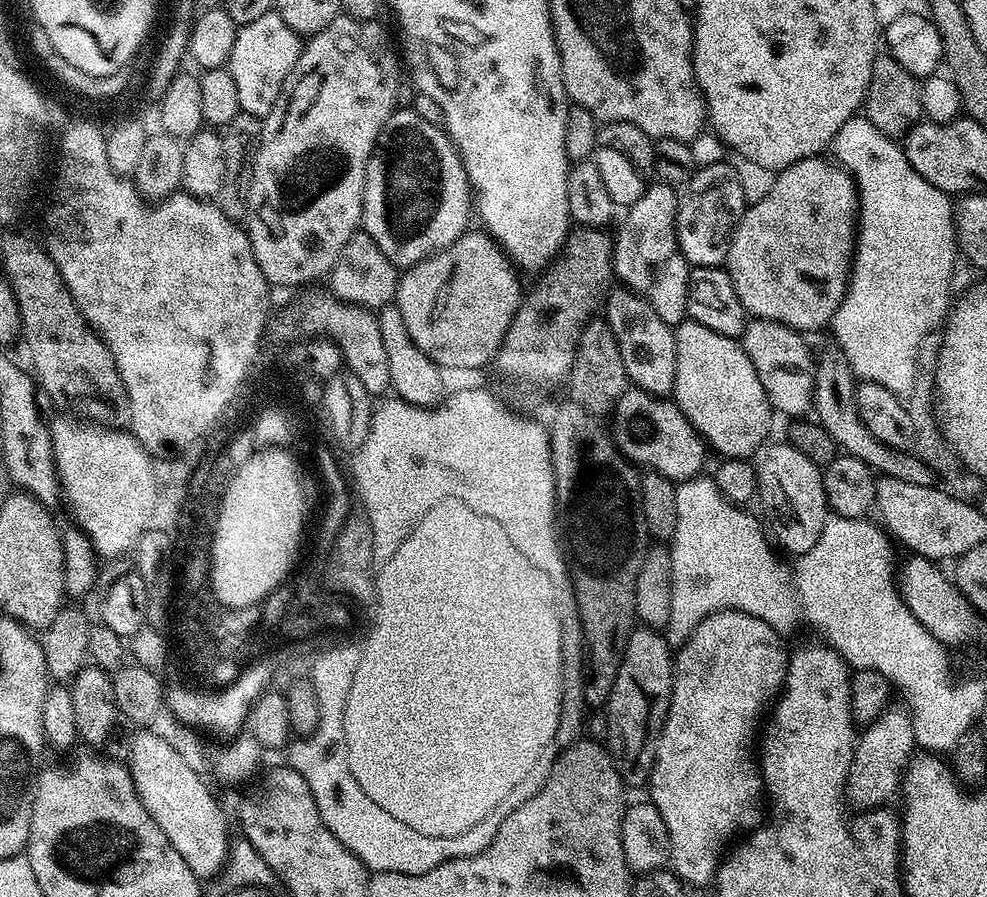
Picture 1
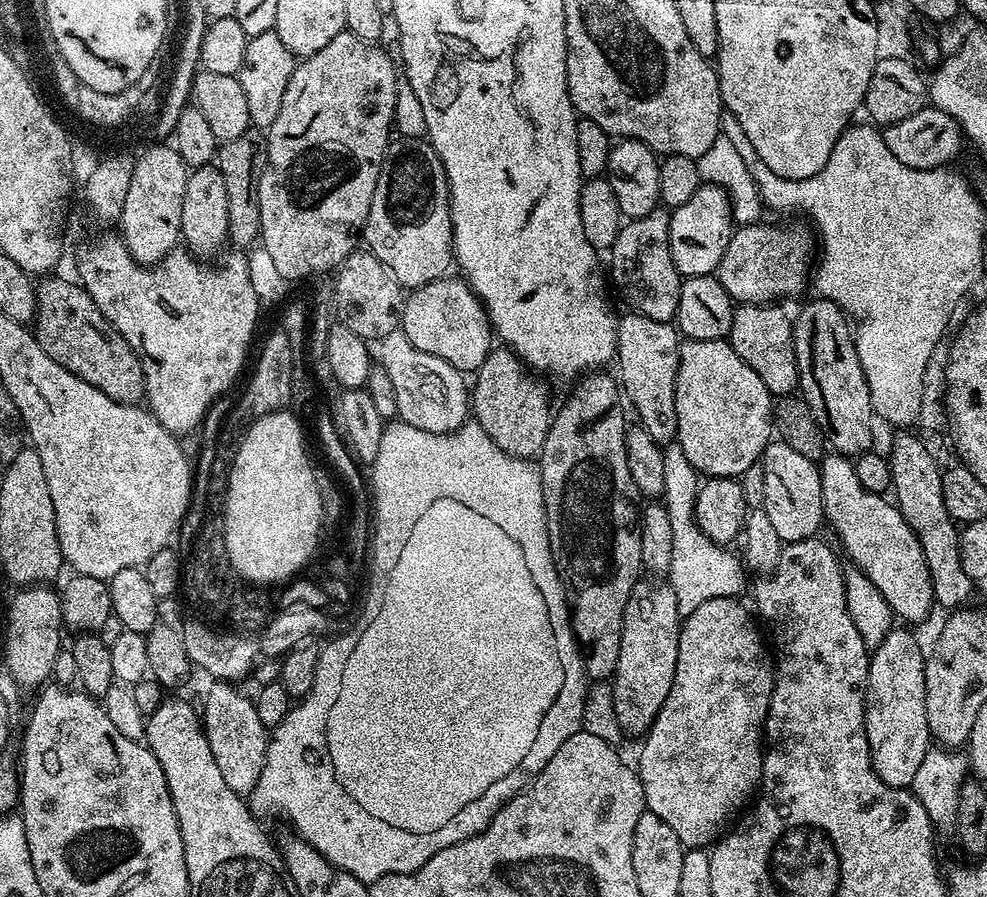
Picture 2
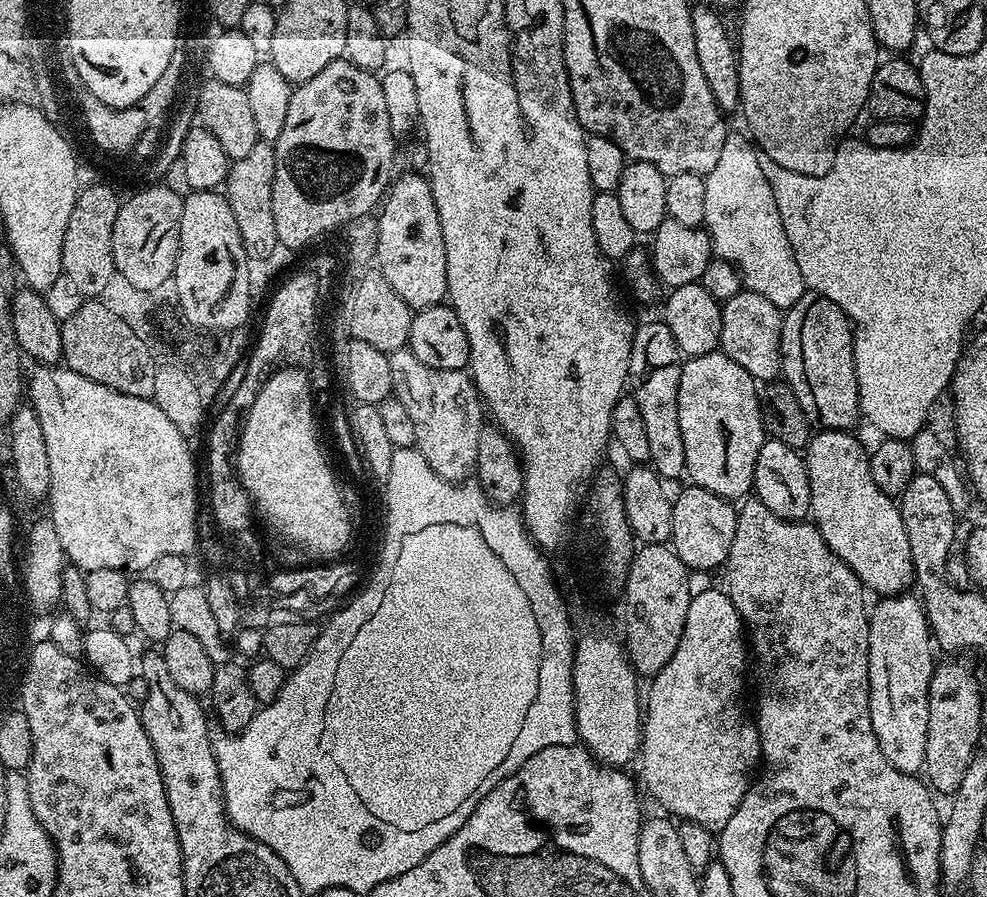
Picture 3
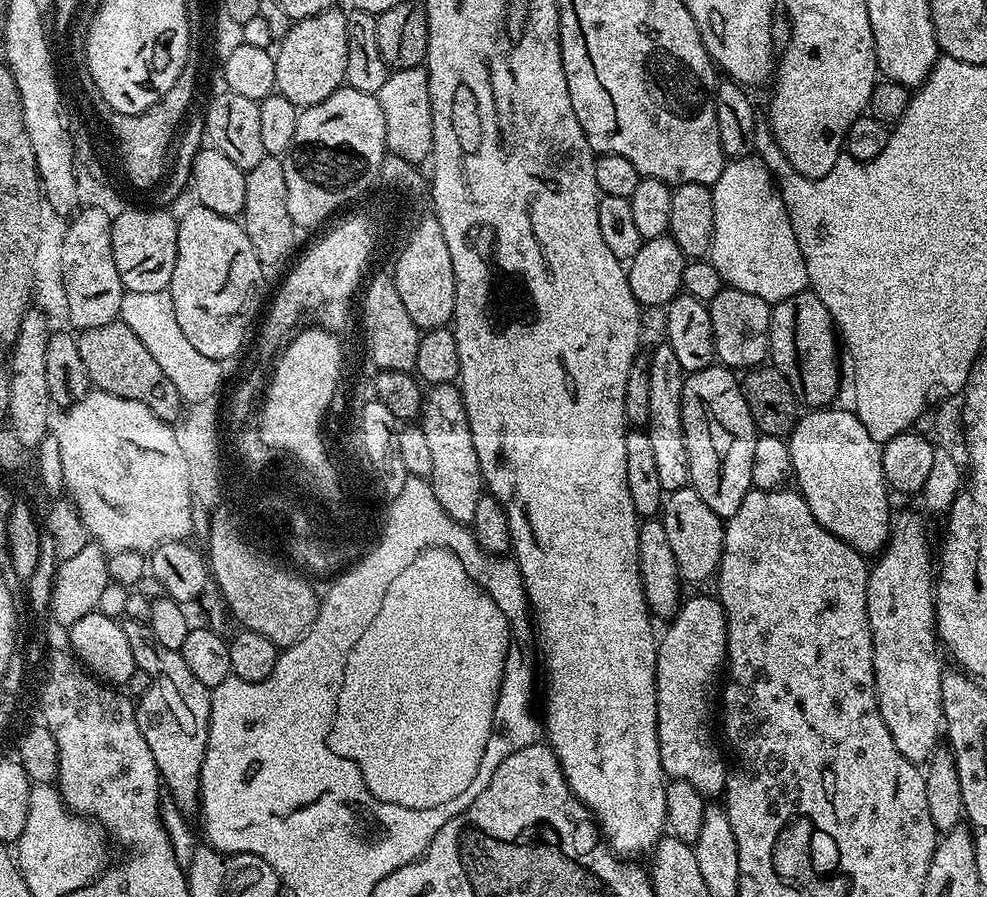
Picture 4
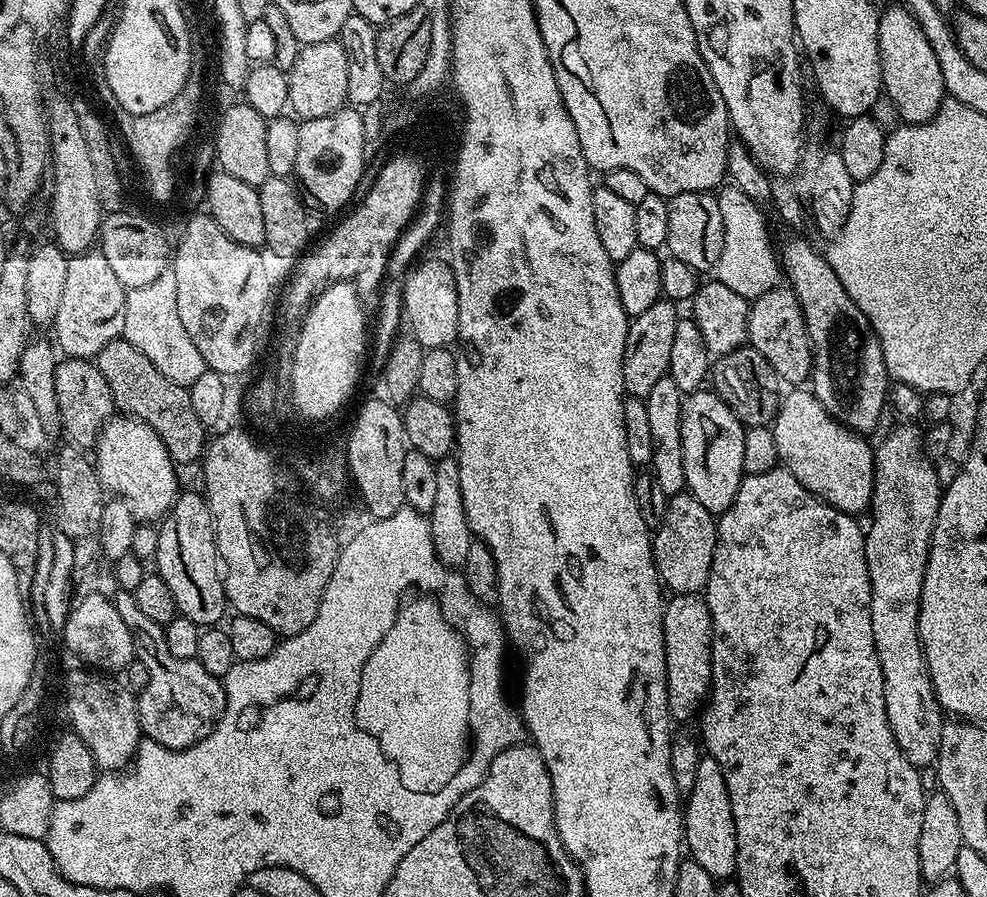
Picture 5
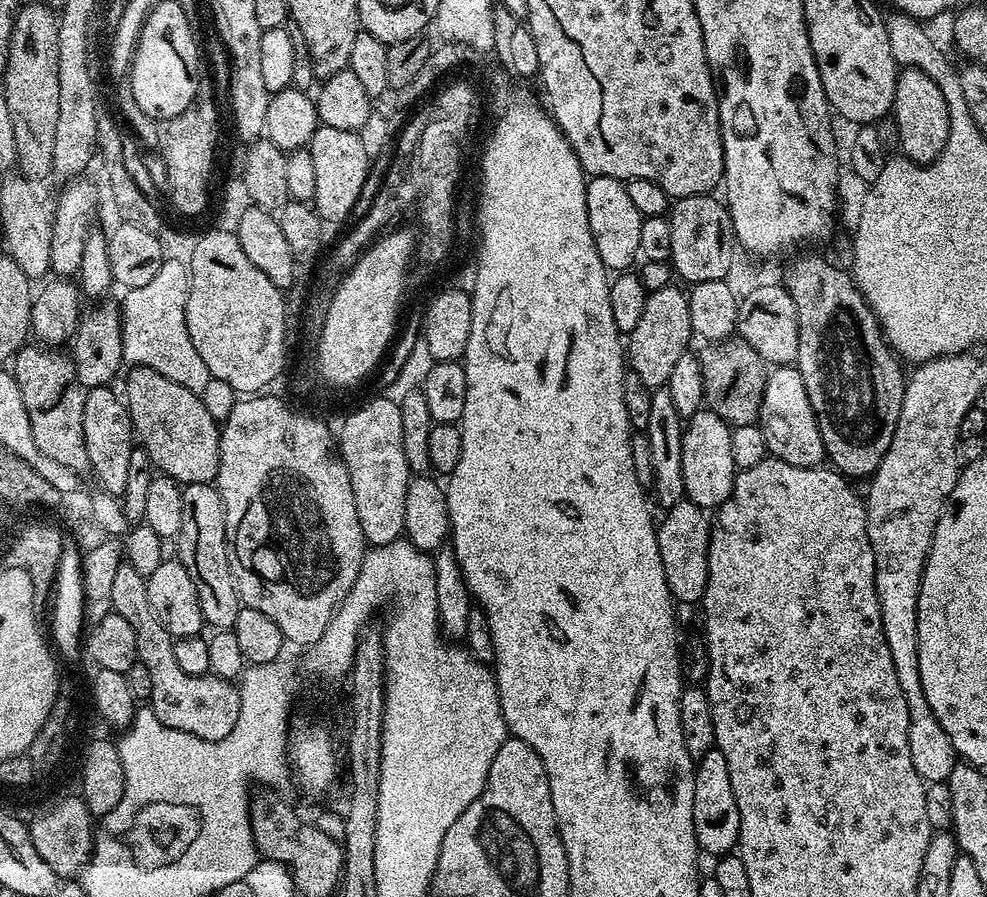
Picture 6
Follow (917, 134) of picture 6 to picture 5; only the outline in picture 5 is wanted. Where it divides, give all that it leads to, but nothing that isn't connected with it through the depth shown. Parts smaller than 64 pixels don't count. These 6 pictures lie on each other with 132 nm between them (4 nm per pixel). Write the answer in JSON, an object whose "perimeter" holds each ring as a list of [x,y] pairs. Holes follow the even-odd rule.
{"perimeter":[[[907,8],[883,9],[878,22],[878,50],[880,51],[880,83],[883,95],[890,97],[905,124],[925,124],[938,114],[946,93],[938,58],[926,42],[926,34]]]}

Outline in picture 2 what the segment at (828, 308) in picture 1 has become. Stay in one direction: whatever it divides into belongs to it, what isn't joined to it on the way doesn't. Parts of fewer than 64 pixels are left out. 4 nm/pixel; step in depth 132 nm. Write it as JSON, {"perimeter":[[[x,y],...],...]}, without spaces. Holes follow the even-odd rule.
{"perimeter":[[[765,222],[750,223],[740,227],[737,227],[733,231],[730,242],[726,246],[726,254],[722,254],[722,262],[714,273],[716,279],[722,282],[722,286],[726,290],[726,294],[732,296],[733,301],[740,304],[770,304],[773,302],[784,302],[780,300],[788,300],[791,296],[796,296],[804,287],[809,287],[810,273],[814,268],[814,232],[811,227],[803,228],[800,224],[764,224]]]}

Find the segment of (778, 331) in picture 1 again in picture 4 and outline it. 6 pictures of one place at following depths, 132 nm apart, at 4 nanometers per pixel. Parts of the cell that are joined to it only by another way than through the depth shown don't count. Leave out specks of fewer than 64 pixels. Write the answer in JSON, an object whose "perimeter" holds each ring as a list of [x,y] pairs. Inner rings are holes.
{"perimeter":[[[724,286],[715,298],[707,301],[707,306],[710,310],[710,322],[714,326],[716,360],[723,367],[751,370],[761,367],[769,359],[773,305],[755,294]]]}

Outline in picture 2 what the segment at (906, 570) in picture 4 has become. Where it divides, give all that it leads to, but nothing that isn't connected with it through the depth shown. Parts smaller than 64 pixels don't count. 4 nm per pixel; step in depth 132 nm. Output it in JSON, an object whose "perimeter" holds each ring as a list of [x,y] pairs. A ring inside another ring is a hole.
{"perimeter":[[[904,626],[893,627],[892,631],[886,634],[886,638],[882,638],[882,642],[875,645],[868,661],[868,688],[864,692],[864,725],[866,726],[866,738],[872,755],[872,769],[876,771],[878,778],[882,778],[882,782],[886,782],[895,788],[908,788],[914,782],[914,773],[917,772],[918,766],[922,766],[922,758],[926,758],[928,749],[933,743],[933,738],[926,722],[926,682],[924,681],[924,661],[926,656],[922,648],[920,652],[919,642],[907,632],[909,629],[900,627]]]}

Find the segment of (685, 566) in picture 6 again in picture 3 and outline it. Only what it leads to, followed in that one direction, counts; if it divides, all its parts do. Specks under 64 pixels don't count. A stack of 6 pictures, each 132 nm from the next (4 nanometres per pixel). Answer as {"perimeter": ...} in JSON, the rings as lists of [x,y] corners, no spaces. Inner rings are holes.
{"perimeter":[[[695,486],[687,487],[680,493],[675,493],[672,501],[674,530],[670,547],[692,572],[711,573],[712,568],[728,563],[730,546],[734,542],[737,509],[733,501],[725,500],[723,496],[714,494],[710,490]]]}

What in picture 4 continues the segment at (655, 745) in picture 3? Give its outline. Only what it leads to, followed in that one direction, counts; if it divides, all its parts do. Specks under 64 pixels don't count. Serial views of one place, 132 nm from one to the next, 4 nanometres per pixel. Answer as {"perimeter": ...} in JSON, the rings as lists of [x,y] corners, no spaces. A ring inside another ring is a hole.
{"perimeter":[[[715,595],[692,596],[681,603],[669,624],[656,646],[660,761],[671,779],[685,780],[705,798],[716,798],[730,775],[729,765],[724,765],[719,750],[711,744],[712,699],[718,696],[716,675],[725,671],[728,655],[728,615]]]}

